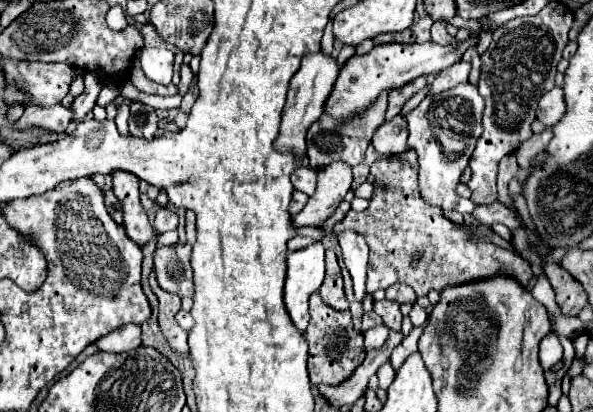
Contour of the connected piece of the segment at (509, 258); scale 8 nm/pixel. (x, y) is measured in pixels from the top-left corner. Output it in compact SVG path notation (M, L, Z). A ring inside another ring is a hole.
M411 149L395 157L377 159L371 165L371 175L387 183L389 189L383 191L377 187L365 211L349 211L345 219L335 225L335 233L345 229L355 231L363 235L369 245L367 291L375 293L377 289L387 289L393 283L405 283L415 289L417 297L423 297L431 289L443 291L445 287L489 279L491 275L511 275L517 283L527 287L533 271L523 257L511 249L501 249L491 241L471 241L463 227L453 225L443 217L439 207L423 203L423 197L419 195L417 169L419 161ZM415 257L419 257L417 265L413 265Z

